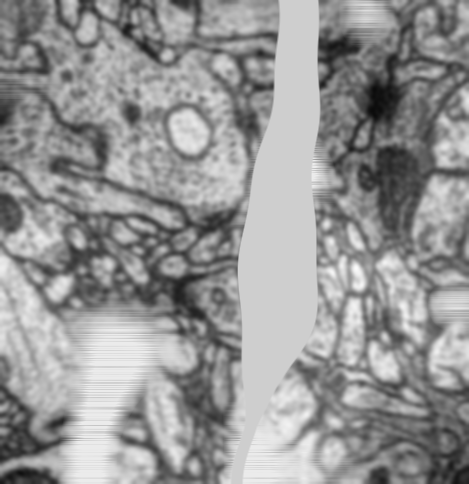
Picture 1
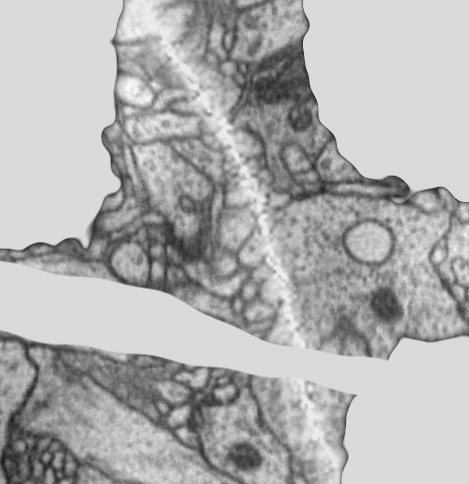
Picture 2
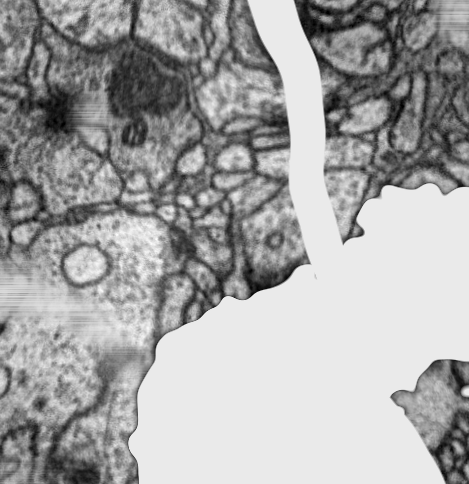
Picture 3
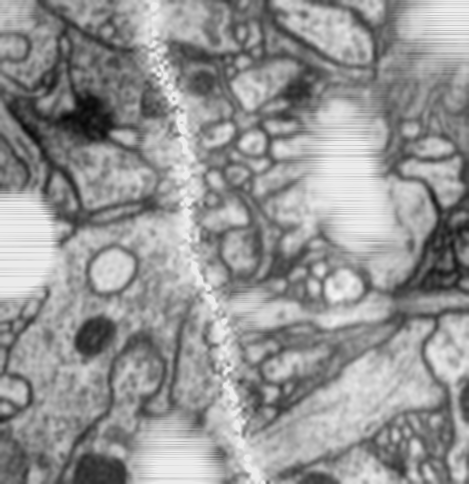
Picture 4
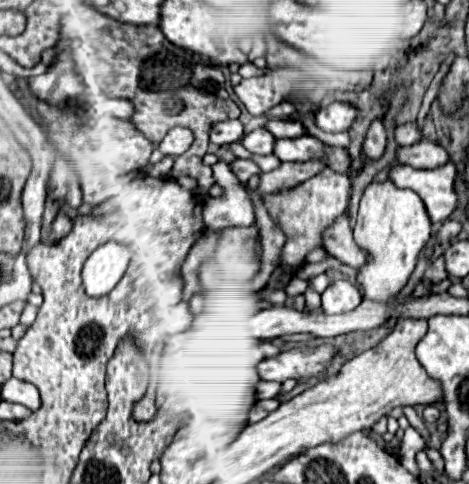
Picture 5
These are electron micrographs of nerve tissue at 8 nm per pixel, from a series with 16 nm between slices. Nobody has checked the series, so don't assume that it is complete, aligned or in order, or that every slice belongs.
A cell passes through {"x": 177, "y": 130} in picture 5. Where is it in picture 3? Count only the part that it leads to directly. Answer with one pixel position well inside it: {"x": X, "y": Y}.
{"x": 139, "y": 182}

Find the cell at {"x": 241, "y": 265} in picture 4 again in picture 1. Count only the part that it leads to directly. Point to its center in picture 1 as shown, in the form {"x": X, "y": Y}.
{"x": 204, "y": 250}

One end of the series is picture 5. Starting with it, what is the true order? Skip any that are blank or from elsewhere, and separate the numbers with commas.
5, 4, 2, 1, 3

